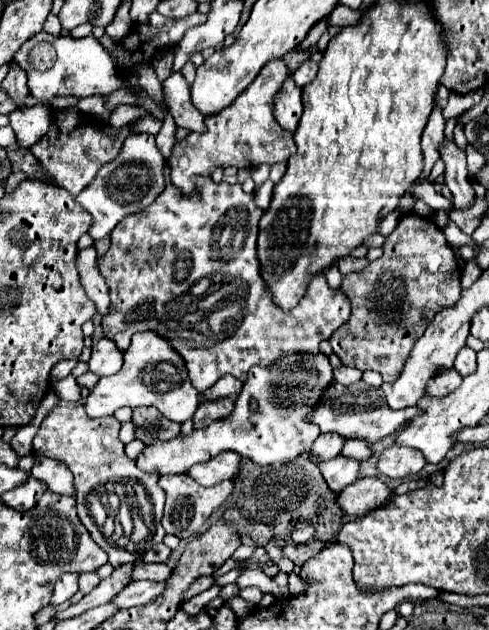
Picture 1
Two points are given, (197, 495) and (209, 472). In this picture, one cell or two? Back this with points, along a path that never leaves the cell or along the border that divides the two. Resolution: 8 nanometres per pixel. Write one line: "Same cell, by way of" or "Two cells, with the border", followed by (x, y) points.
Two cells, with the border (187, 473), (195, 482), (206, 487), (216, 486), (227, 480), (234, 479)

